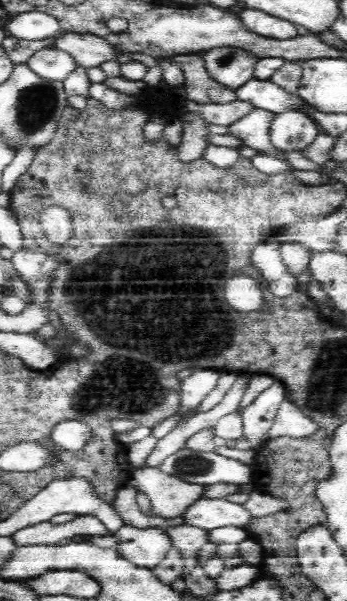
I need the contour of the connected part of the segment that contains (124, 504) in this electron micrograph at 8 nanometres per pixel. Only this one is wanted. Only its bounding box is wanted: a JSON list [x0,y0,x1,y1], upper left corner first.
[113,487,185,529]

